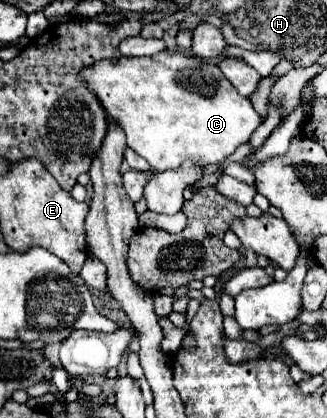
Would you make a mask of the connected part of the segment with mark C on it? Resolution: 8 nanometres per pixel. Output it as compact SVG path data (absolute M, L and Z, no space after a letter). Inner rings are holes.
M161 51L151 57L119 57L103 59L81 73L85 85L97 93L97 101L107 113L107 119L117 123L127 137L127 145L141 155L155 173L177 169L183 161L201 165L225 161L241 143L247 143L251 133L261 125L251 101L241 97L225 75L213 63L201 63L181 51Z

